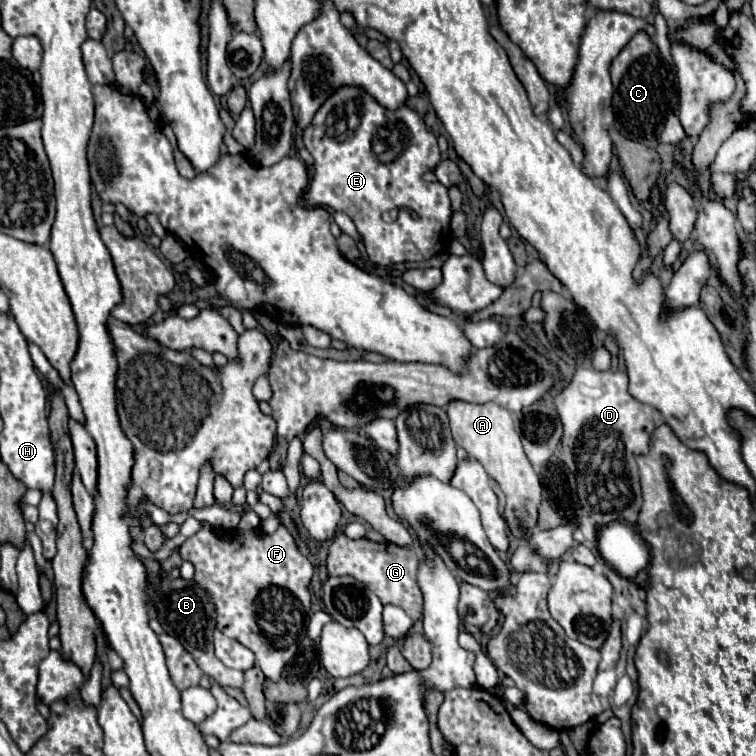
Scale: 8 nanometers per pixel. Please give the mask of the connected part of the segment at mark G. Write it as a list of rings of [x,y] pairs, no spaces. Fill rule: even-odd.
[[[340,534],[330,546],[326,566],[330,576],[352,576],[364,582],[380,598],[382,604],[400,606],[412,620],[420,620],[423,596],[417,584],[417,573],[421,555],[421,548],[416,544],[400,548],[388,542],[370,542],[366,538],[350,540]]]

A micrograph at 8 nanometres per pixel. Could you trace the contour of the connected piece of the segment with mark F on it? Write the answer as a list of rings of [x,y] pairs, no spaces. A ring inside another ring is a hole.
[[[200,522],[202,528],[190,536],[180,548],[182,560],[194,564],[196,574],[194,582],[210,594],[210,600],[216,608],[216,622],[222,634],[238,640],[246,648],[250,648],[256,656],[256,666],[264,672],[268,680],[278,680],[286,662],[296,654],[298,642],[306,636],[306,624],[310,620],[310,590],[308,584],[312,580],[314,568],[306,554],[300,552],[294,534],[280,524],[274,534],[264,534],[260,528],[256,530],[214,530],[212,524]]]

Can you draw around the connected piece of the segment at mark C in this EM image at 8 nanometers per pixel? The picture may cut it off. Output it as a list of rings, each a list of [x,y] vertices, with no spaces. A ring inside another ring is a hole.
[[[638,32],[612,60],[610,76],[614,84],[612,108],[614,108],[614,128],[628,136],[630,140],[648,144],[664,130],[664,124],[672,112],[678,108],[678,84],[668,62],[662,58],[656,44],[646,32]]]

